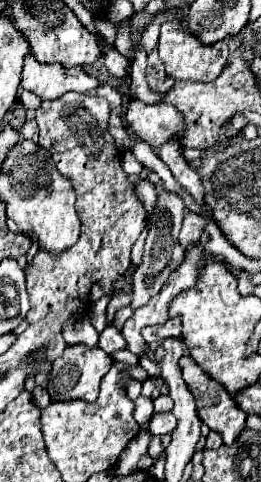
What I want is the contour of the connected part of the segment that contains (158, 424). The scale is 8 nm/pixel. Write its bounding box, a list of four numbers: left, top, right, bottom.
[149,412,177,434]

